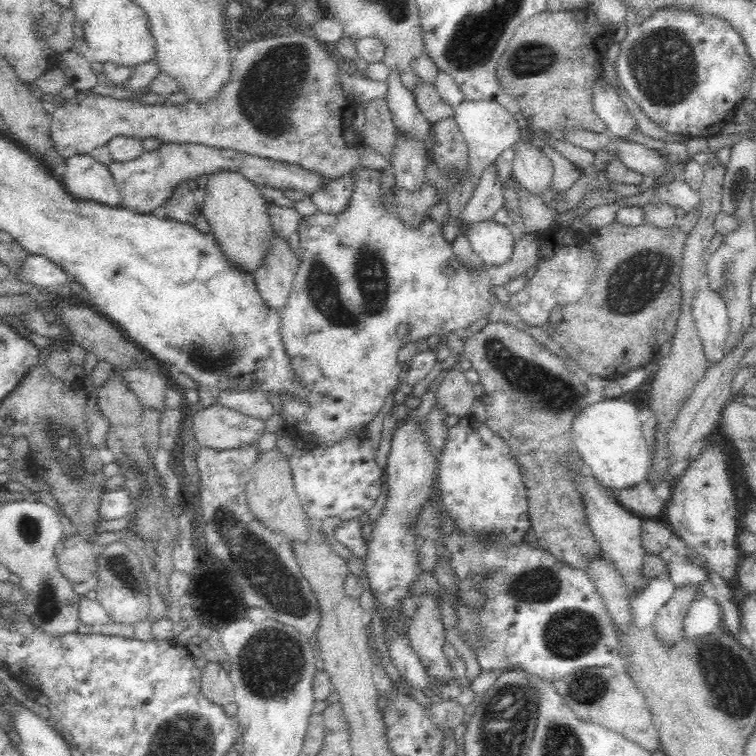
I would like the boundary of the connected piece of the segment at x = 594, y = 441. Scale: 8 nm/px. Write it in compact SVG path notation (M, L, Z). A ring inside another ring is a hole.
M606 397L582 408L578 416L572 418L568 428L570 443L604 487L620 490L647 480L650 458L642 435L643 416L641 406L634 402Z

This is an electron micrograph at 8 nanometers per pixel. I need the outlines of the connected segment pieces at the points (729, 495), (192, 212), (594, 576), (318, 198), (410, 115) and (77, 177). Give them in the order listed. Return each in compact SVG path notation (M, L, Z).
M708 446L701 453L697 451L687 470L673 482L672 498L666 503L674 535L704 556L709 566L726 581L734 578L742 553L737 544L738 510L732 487L724 453L718 447Z
M198 177L194 182L186 183L163 205L167 216L178 221L195 224L196 216L202 212L206 177Z
M606 557L596 559L585 571L603 596L613 620L620 626L626 626L630 620L630 606L623 579L611 570Z
M352 168L350 172L332 179L323 189L317 190L311 196L317 211L332 215L346 212L350 208L350 202L352 202L351 196L358 175L358 169Z
M397 64L389 68L389 87L384 98L388 105L390 121L400 131L407 130L418 138L429 141L430 123L424 118L416 102L415 93L402 84L400 74Z
M89 153L76 154L66 159L62 183L76 198L100 201L119 206L120 191L107 163L98 162Z

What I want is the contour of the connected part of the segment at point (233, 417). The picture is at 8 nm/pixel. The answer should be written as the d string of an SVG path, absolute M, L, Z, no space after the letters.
M211 405L194 415L193 424L200 447L230 450L259 440L266 420Z

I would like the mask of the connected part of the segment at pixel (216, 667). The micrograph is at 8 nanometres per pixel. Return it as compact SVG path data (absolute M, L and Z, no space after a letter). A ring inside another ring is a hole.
M206 658L206 664L201 669L201 684L204 697L214 704L224 706L234 701L229 674L220 662Z

